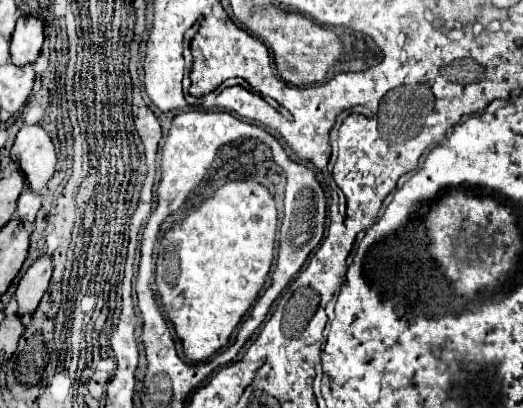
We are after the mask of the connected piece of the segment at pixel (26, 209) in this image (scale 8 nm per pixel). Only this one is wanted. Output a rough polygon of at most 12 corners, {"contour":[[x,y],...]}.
{"contour":[[23,188],[17,216],[31,226],[41,208],[41,194]]}

